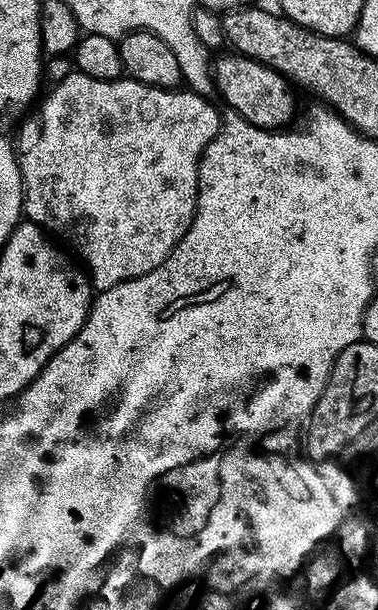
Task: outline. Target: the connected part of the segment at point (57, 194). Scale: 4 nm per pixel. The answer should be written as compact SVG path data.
M77 69L71 70L71 75L66 75L50 92L47 90L45 92L44 98L41 100L42 103L42 120L37 123L36 120L30 119L22 128L18 131L18 139L16 135L16 154L18 156L18 168L20 169L20 177L22 178L22 213L23 216L29 222L35 223L36 226L41 227L43 231L47 233L53 233L59 235L62 239L67 239L76 250L82 254L81 262L84 264L85 270L88 272L88 278L93 286L95 292L107 291L112 289L116 285L120 285L124 281L129 279L135 279L141 275L147 275L152 273L152 269L156 269L160 264L162 264L165 259L172 253L172 249L176 249L176 245L184 237L184 233L188 233L188 229L192 225L194 220L194 214L196 214L196 205L198 204L198 162L202 160L202 154L204 149L214 138L217 137L218 132L224 122L223 116L218 116L218 111L213 107L212 104L206 100L207 96L205 94L199 93L197 91L192 91L189 89L171 89L168 87L153 87L147 83L137 83L136 80L129 77L121 77L114 80L97 80L96 77L90 77L85 75L82 71Z

